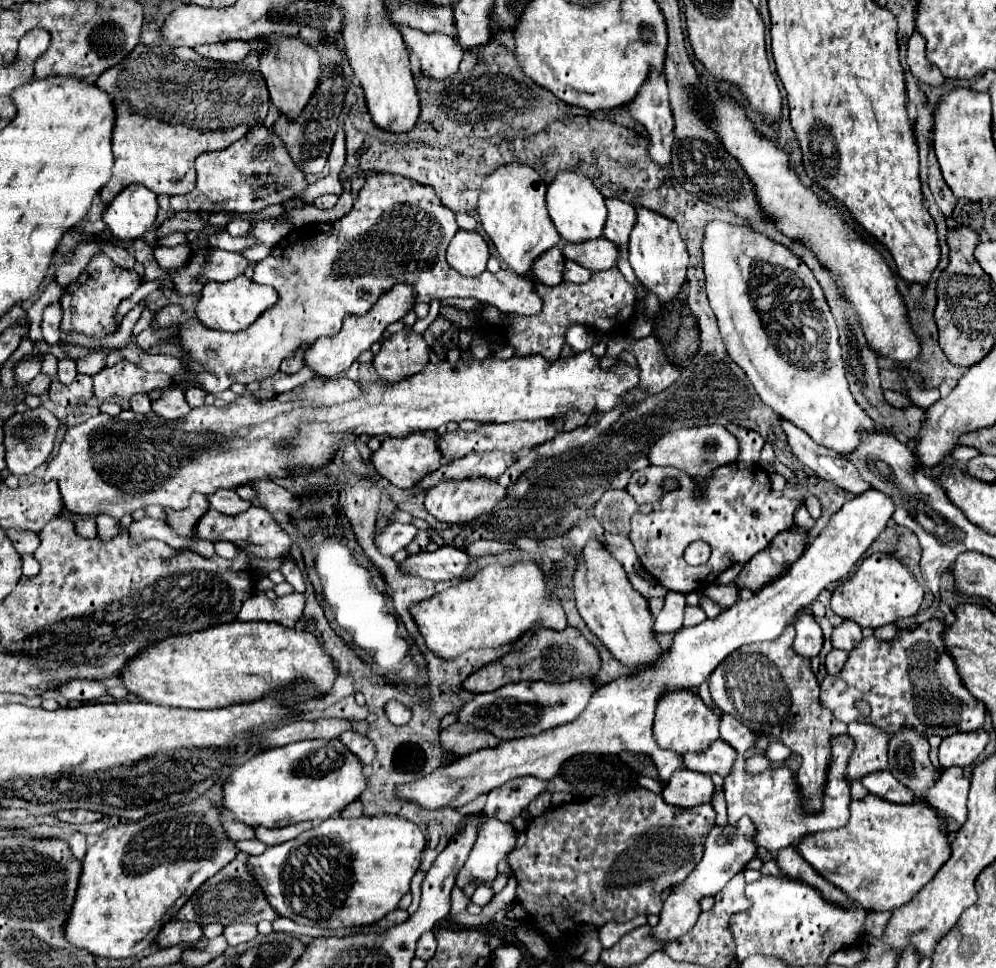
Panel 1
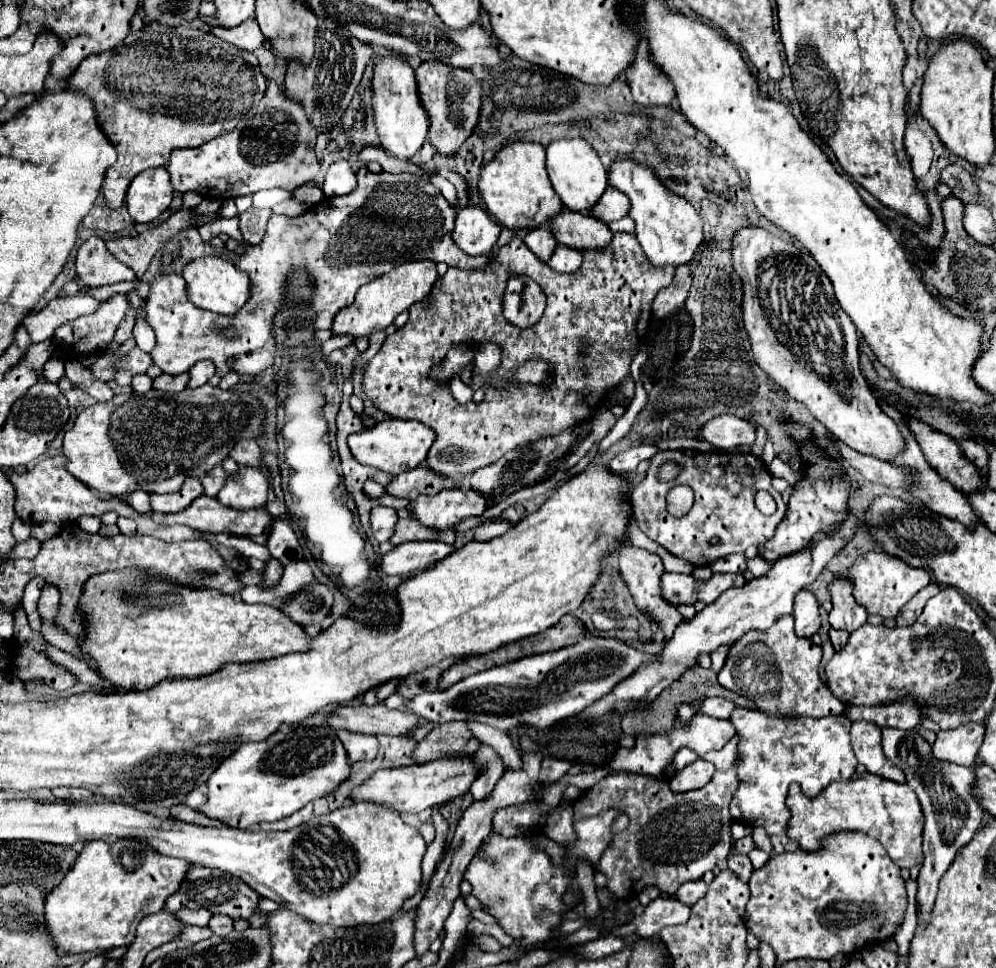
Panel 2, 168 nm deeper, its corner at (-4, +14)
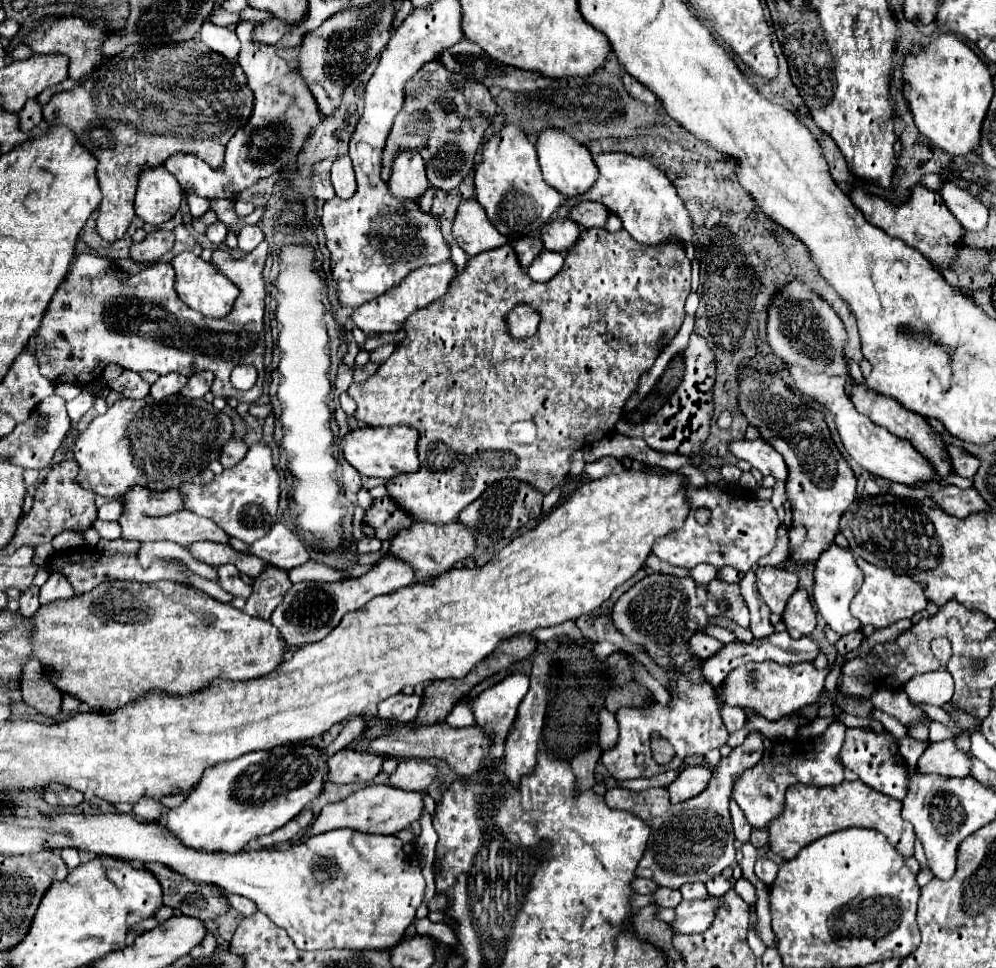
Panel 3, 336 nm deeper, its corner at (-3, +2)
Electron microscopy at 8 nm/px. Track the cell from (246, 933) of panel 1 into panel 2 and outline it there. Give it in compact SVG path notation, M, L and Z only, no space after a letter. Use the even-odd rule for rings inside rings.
M215 914L209 922L209 928L217 934L217 936L227 936L233 930L233 918L227 914Z

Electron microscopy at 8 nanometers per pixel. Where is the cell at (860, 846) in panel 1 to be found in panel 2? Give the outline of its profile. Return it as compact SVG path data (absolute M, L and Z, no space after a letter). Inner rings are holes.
M855 774L847 782L831 782L819 798L807 798L797 784L791 784L789 788L789 798L787 806L791 810L791 820L787 828L787 836L791 840L797 840L803 850L819 850L823 840L831 834L837 832L863 832L869 836L875 836L883 848L887 850L889 858L899 866L899 868L913 868L915 864L923 862L923 810L919 806L919 800L915 798L915 792L907 784L895 784L887 778L879 778L875 774Z

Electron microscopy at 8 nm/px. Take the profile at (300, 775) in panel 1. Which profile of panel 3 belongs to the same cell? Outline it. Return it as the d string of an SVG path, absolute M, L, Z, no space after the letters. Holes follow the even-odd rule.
M278 746L274 750L250 752L230 762L220 762L206 770L186 800L170 808L164 814L164 824L172 836L176 836L186 848L202 852L240 852L250 840L270 834L290 822L300 810L304 810L324 788L326 760L314 746Z

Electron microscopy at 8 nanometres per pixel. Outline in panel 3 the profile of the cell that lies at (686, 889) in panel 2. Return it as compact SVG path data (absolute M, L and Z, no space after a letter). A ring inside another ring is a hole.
M700 881L686 883L679 890L684 900L704 899L708 896L705 884Z

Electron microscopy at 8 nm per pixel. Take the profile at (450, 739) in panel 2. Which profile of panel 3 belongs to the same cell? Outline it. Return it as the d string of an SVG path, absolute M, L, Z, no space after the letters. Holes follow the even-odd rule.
M402 758L396 770L390 774L390 786L402 788L408 792L422 792L430 786L432 778L436 778L436 766L426 760Z

